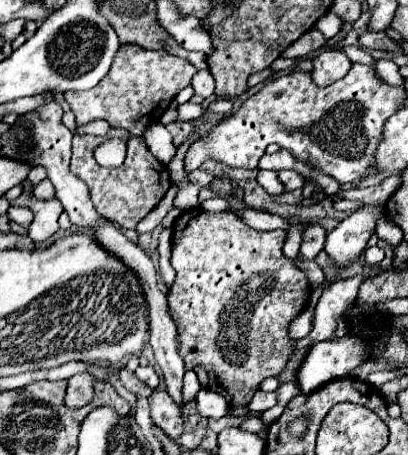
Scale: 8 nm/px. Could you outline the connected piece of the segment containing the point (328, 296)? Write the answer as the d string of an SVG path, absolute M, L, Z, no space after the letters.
M361 277L335 281L321 293L309 337L313 337L315 341L325 341L333 335L339 317L343 317L347 305L357 299L357 287L361 285L361 281Z

